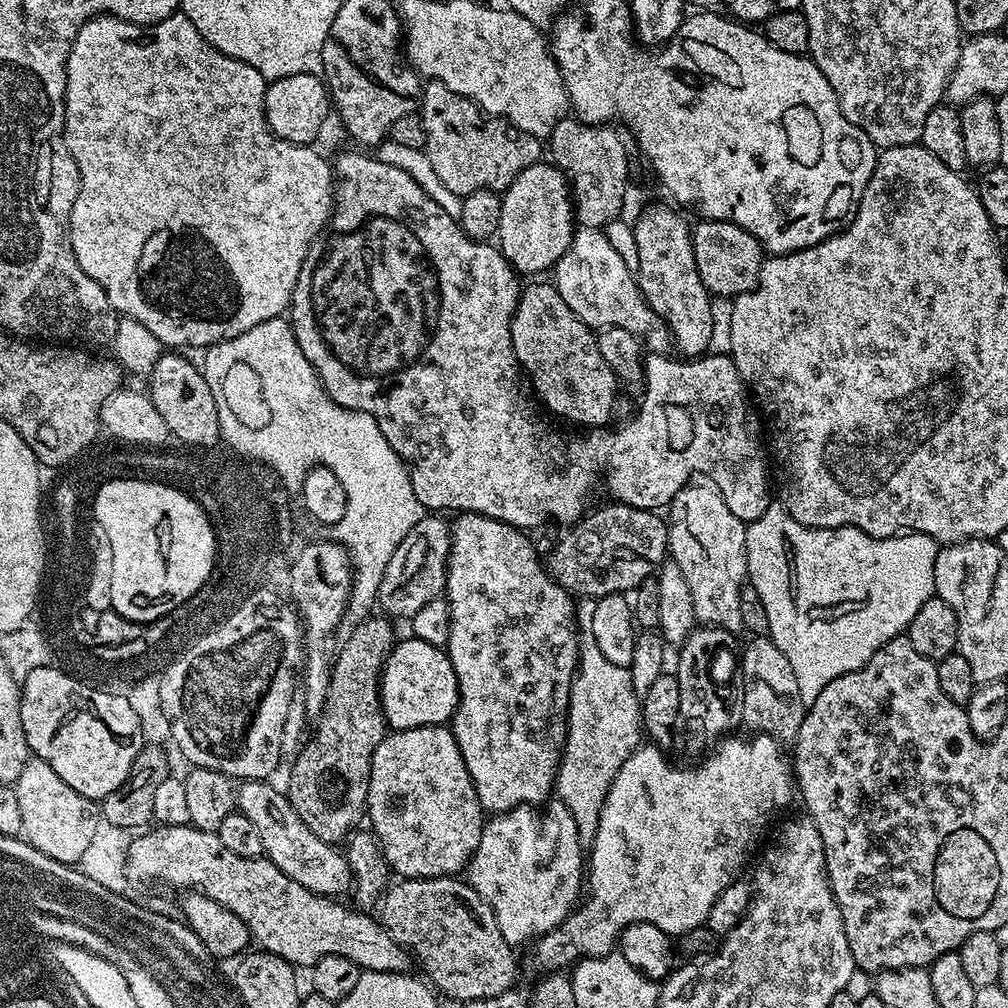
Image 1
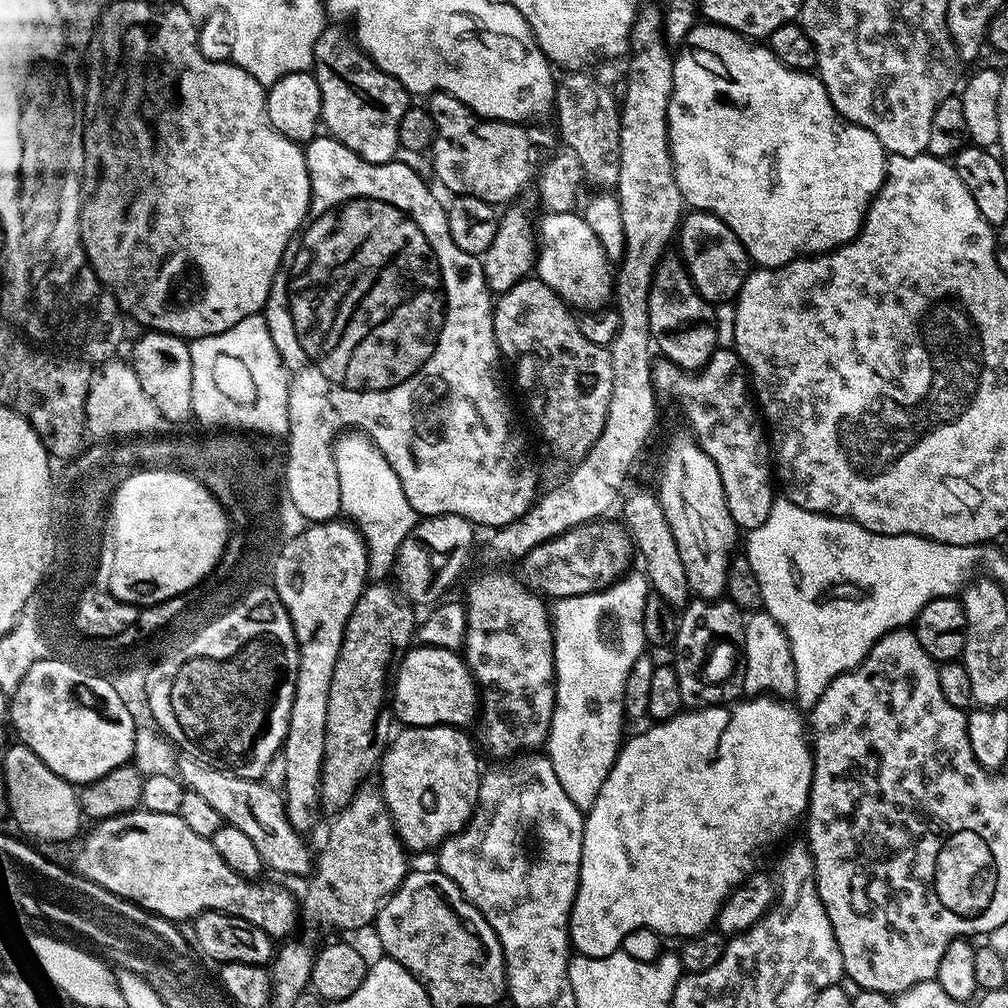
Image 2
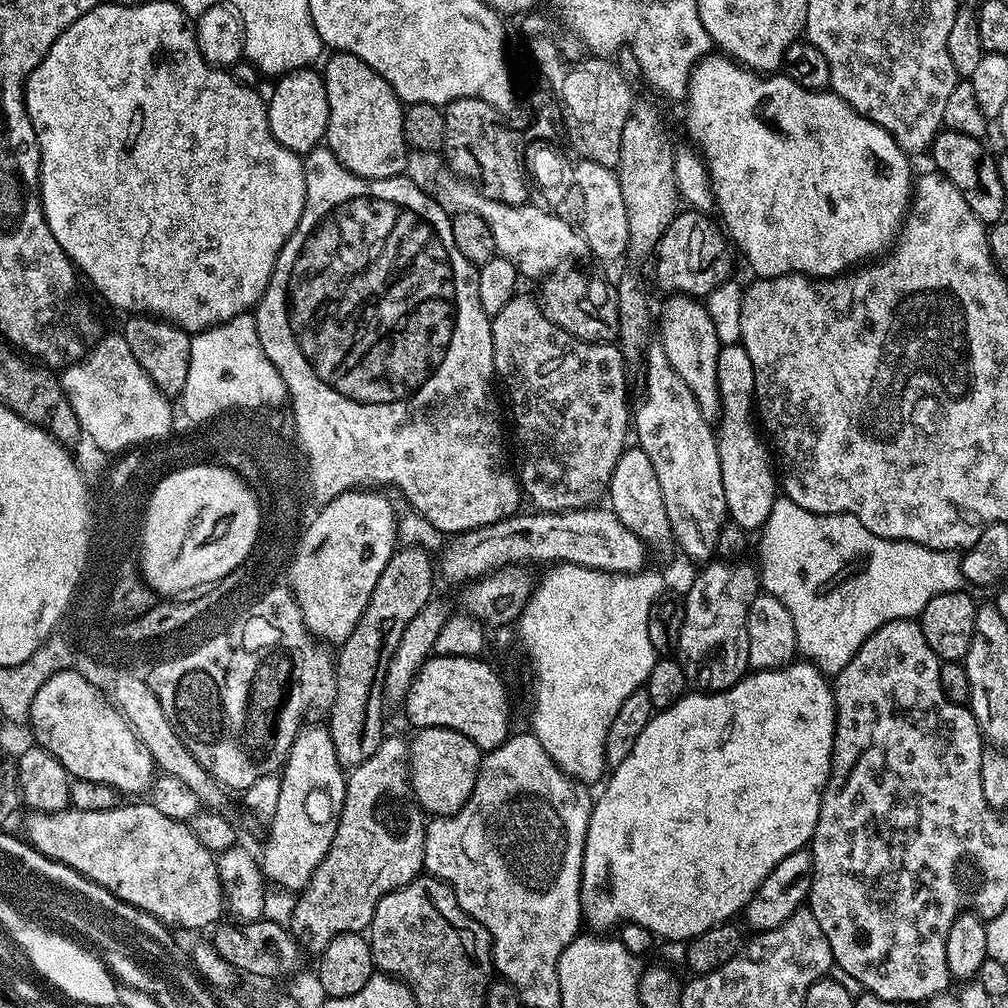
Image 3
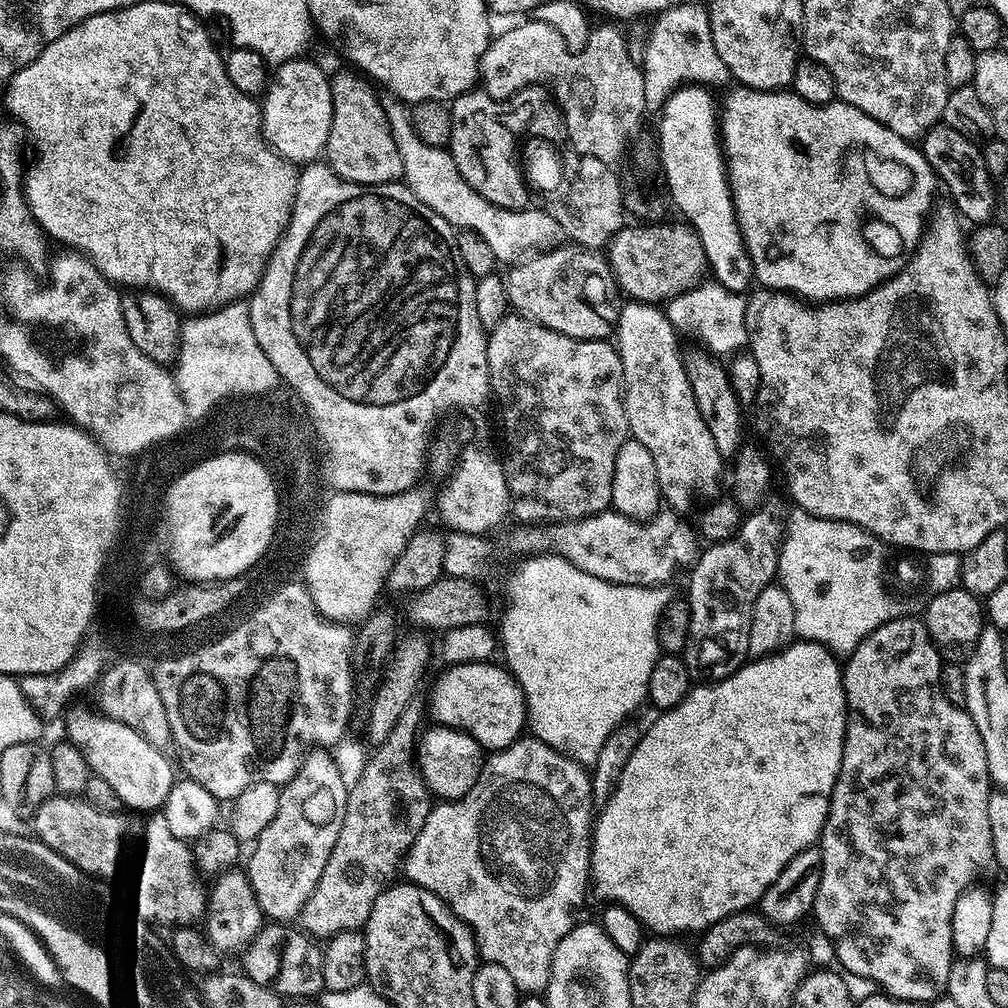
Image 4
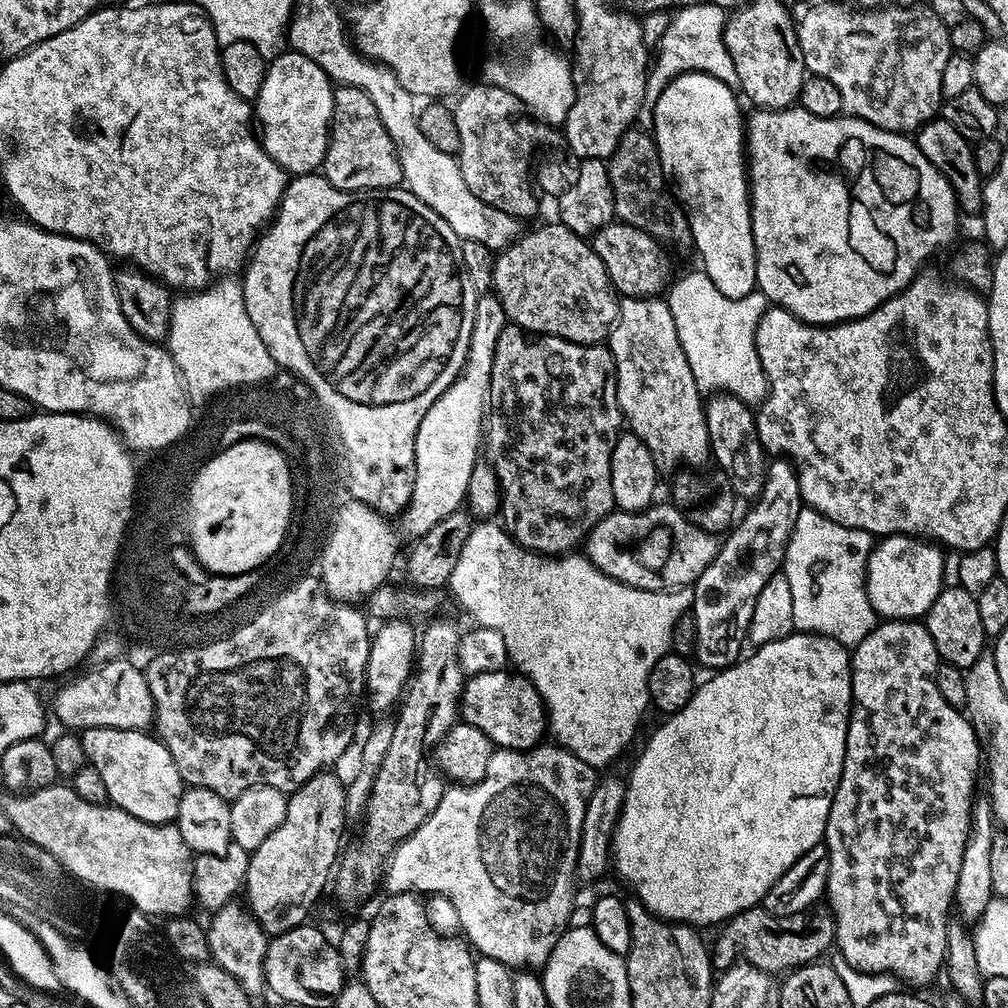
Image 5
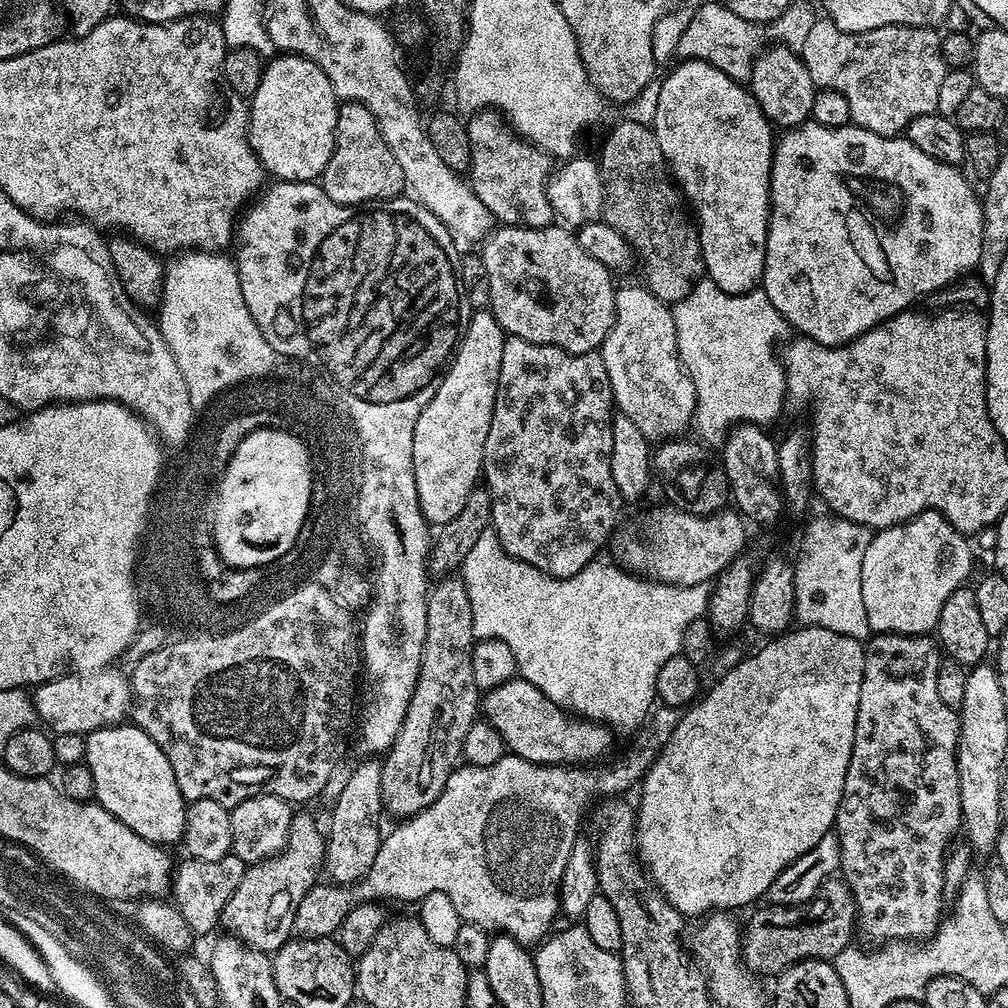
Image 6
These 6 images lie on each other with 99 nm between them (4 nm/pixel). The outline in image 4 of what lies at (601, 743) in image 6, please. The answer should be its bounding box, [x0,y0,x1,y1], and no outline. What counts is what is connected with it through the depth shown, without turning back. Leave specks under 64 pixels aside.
[432,664,528,750]

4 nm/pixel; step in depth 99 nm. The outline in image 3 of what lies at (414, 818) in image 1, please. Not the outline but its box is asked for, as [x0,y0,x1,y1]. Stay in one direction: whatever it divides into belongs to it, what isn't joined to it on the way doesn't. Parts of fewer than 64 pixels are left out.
[408,728,482,817]

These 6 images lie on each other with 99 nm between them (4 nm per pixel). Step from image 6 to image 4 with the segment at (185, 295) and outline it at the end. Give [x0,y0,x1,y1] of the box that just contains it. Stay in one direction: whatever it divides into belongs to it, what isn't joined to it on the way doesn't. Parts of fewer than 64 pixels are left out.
[174,303,278,412]

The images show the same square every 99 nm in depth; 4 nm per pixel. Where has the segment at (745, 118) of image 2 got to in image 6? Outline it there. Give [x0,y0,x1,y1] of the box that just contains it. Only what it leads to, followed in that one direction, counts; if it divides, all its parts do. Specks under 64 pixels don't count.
[762,122,983,348]

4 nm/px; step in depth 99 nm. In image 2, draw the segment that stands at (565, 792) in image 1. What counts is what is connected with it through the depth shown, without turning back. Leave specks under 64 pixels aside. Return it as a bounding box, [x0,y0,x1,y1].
[546,570,649,810]

